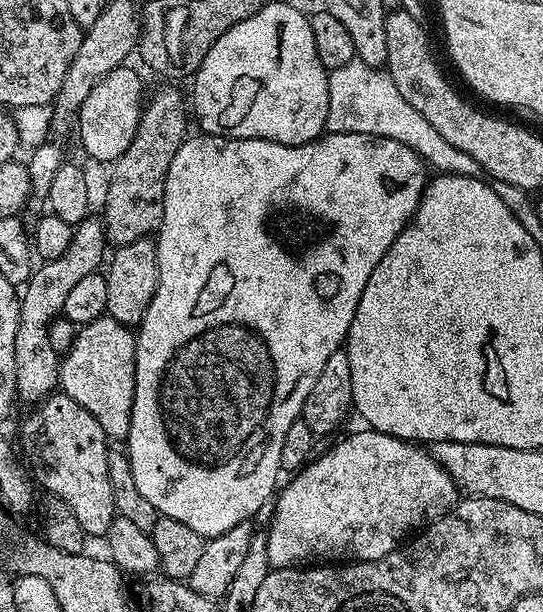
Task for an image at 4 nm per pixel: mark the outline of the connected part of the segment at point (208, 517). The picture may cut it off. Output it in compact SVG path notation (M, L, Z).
M331 133L317 137L314 141L308 141L302 145L284 145L274 141L264 141L263 139L243 139L242 137L210 137L208 135L186 136L185 142L175 151L175 159L171 159L171 167L167 167L167 183L165 184L165 202L163 203L163 219L161 227L156 234L157 242L157 290L151 299L151 307L147 307L147 315L143 315L140 325L136 326L135 336L137 346L135 347L135 403L131 405L131 431L127 438L127 456L131 463L131 475L135 475L135 487L139 487L139 495L151 503L162 517L179 519L179 523L187 523L187 527L199 531L206 539L218 537L231 527L239 523L249 521L250 518L260 511L260 505L264 503L265 497L272 498L277 485L277 473L282 472L281 452L283 451L283 435L291 428L291 423L298 420L301 415L301 408L311 395L311 387L315 387L315 379L319 379L319 374L323 372L323 366L331 355L335 355L342 348L345 337L351 327L351 319L355 319L355 307L359 307L359 299L363 295L363 287L371 275L373 268L387 255L391 243L395 243L398 235L405 230L413 214L416 213L421 196L425 193L427 184L427 166L421 157L411 147L399 143L395 139L386 137L372 137L362 133Z

